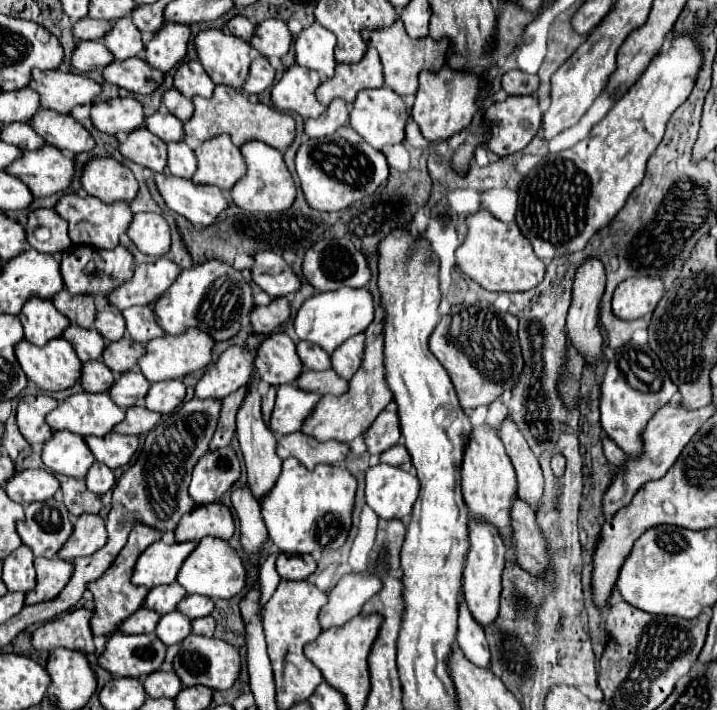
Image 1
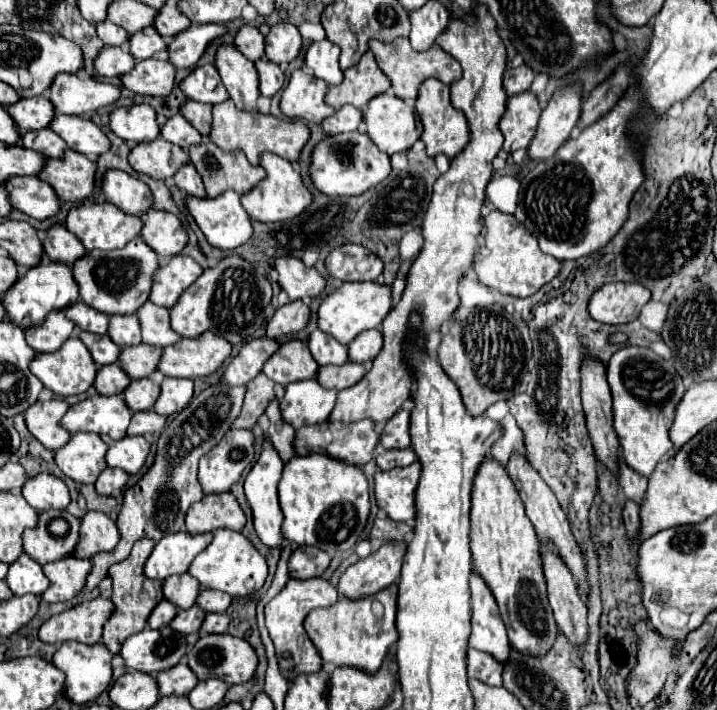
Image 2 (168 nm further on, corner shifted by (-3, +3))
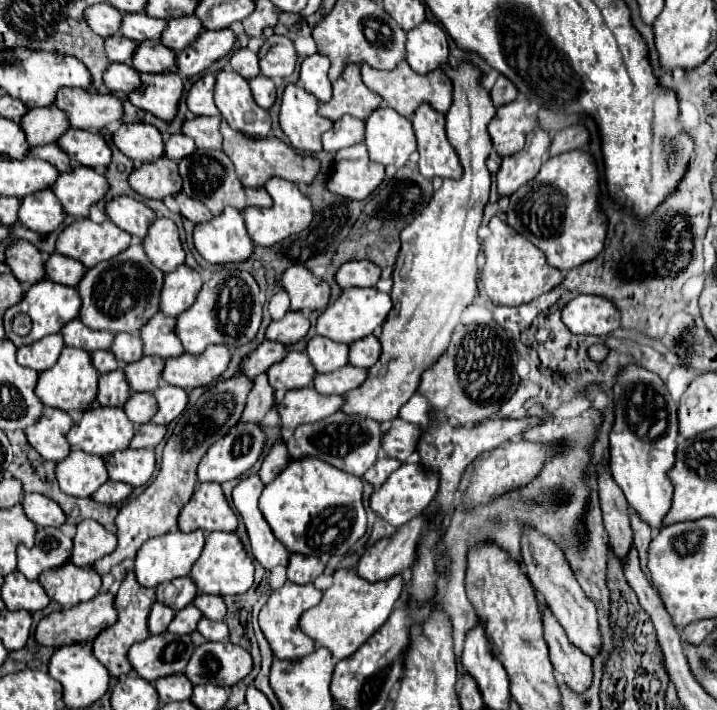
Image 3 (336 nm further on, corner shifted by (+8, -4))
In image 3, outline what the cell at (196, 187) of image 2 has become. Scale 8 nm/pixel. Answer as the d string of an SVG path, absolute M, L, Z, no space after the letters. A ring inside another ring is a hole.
M184 192L176 194L176 196L174 196L174 200L176 200L176 202L178 202L178 206L180 206L180 214L182 214L184 218L188 218L192 224L206 222L208 218L212 218L210 210L208 210L202 202L198 202L198 200L194 200L194 198L186 196Z

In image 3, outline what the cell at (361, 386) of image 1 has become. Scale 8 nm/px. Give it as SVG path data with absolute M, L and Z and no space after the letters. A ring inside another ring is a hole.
M472 62L440 68L448 72L454 86L454 102L446 112L446 132L460 156L464 172L458 180L446 178L442 188L432 194L428 206L400 234L402 248L394 268L394 288L390 292L394 304L380 334L382 354L378 362L368 368L364 384L344 394L342 406L344 414L360 414L376 422L388 422L398 416L400 406L416 392L420 374L444 354L456 324L460 324L462 310L474 300L476 292L476 256L480 250L476 230L490 194L486 160L492 152L492 140L486 126L494 118L496 108L492 106L490 92L482 86L480 68Z

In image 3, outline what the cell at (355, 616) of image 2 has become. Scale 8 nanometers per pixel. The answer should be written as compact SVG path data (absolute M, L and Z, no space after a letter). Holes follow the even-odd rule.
M338 570L334 572L334 584L324 592L320 604L300 616L300 630L312 638L318 648L328 648L334 660L350 658L390 618L402 588L404 578L400 574L390 580L372 584L358 578L354 570Z

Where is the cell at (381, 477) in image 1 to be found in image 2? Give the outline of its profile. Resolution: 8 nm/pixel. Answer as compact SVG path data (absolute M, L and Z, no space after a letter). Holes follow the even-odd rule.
M415 461L407 467L391 471L377 471L375 475L375 501L393 521L411 521L417 515L415 489L421 475L421 463Z

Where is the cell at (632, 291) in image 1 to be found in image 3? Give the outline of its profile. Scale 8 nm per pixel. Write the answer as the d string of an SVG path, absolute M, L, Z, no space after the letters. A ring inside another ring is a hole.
M580 294L562 310L562 320L574 334L606 336L622 326L620 310L610 298L598 294Z

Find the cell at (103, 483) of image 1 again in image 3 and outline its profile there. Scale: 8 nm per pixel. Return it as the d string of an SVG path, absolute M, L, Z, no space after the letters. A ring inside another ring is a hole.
M108 480L104 486L100 486L100 490L96 490L92 500L102 502L102 504L120 504L130 496L130 492L132 492L132 486L128 486L124 482Z

